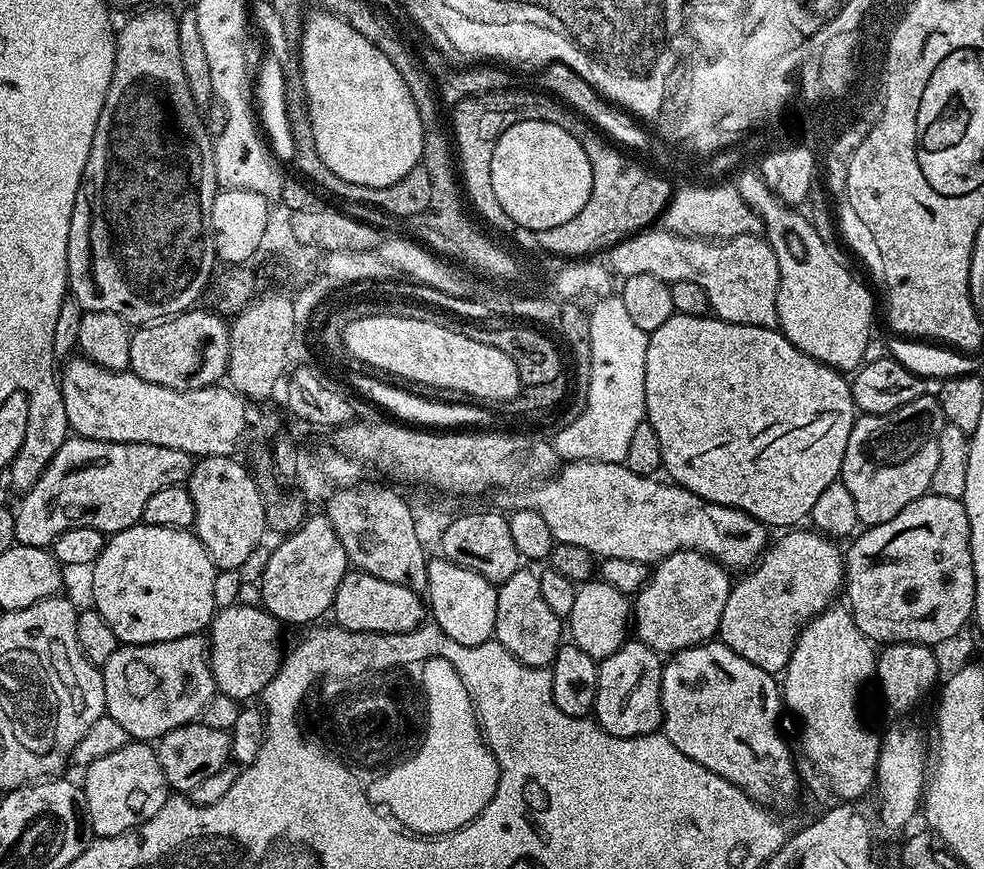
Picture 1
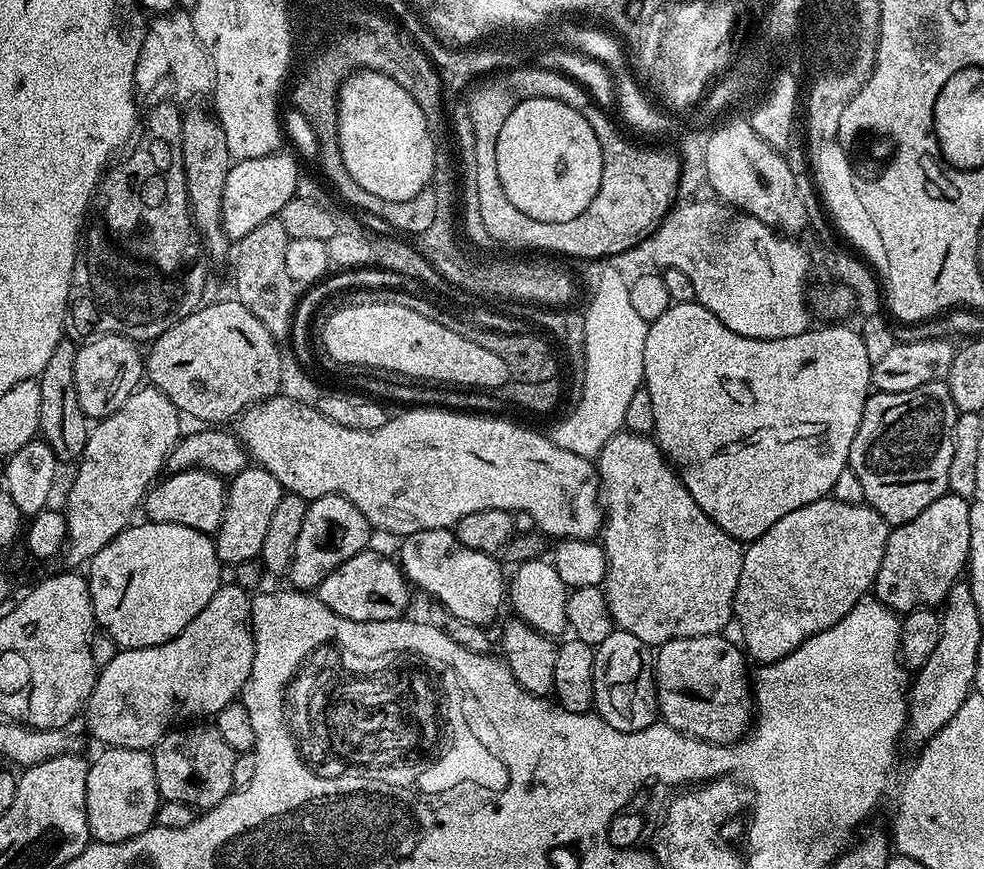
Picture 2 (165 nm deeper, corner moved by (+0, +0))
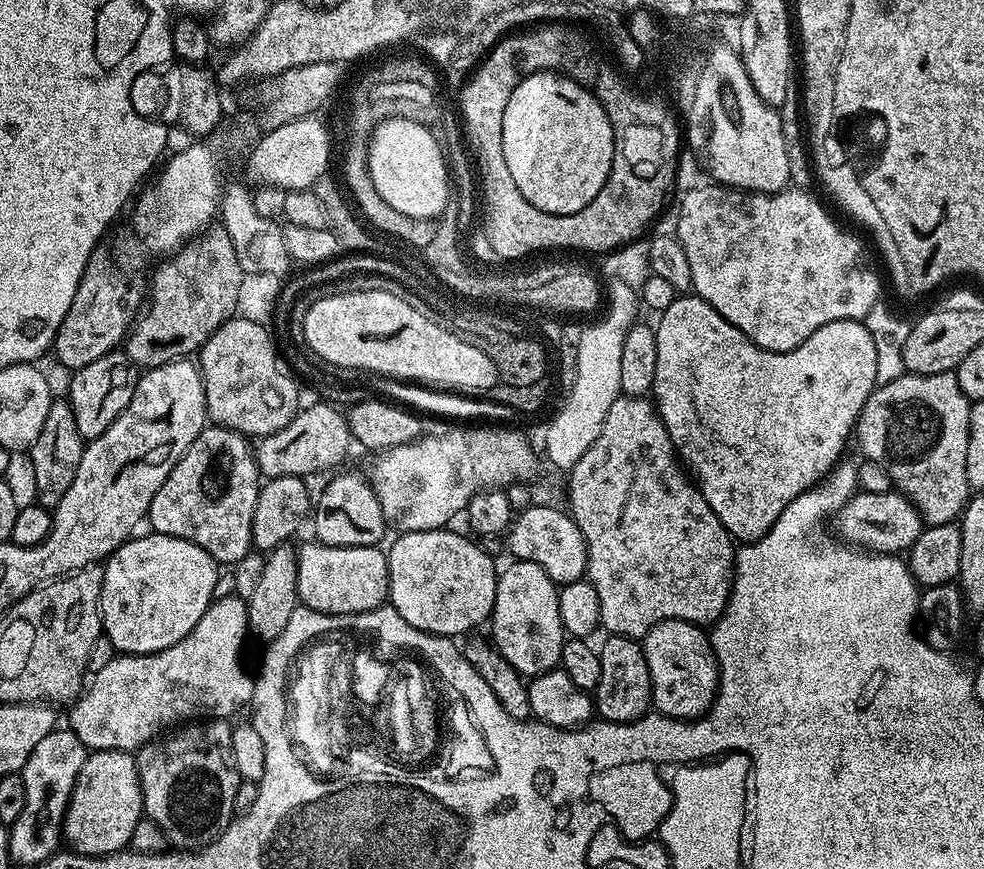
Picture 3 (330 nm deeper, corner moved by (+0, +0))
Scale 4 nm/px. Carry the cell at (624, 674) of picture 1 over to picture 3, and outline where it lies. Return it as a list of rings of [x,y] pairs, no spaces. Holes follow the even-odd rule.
[[[609,635],[604,645],[599,645],[602,674],[594,690],[594,708],[603,719],[614,724],[629,724],[649,711],[652,703],[652,679],[643,647],[631,636]]]

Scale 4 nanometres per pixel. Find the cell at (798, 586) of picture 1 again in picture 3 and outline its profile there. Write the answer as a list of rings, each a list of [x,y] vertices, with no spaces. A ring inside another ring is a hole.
[[[857,491],[847,500],[834,517],[834,532],[845,544],[869,552],[904,554],[920,537],[922,521],[916,507],[898,491],[870,494]]]

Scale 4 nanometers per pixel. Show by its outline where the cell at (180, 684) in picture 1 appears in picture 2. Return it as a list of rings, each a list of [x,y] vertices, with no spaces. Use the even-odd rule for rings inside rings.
[[[224,582],[214,598],[202,606],[197,616],[174,639],[149,648],[117,651],[113,660],[99,669],[96,685],[86,705],[87,731],[91,739],[93,736],[101,740],[101,745],[110,748],[151,750],[177,722],[191,721],[188,720],[191,716],[215,717],[222,706],[233,703],[243,693],[246,678],[250,678],[250,666],[254,666],[252,601],[249,593],[235,582]]]

